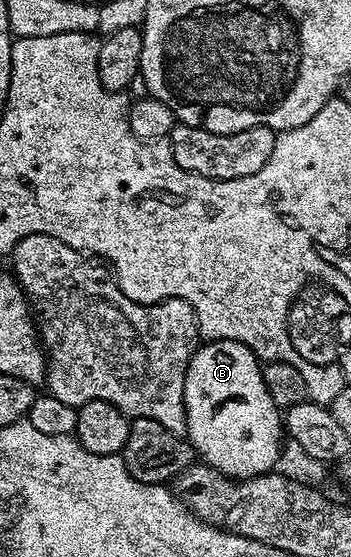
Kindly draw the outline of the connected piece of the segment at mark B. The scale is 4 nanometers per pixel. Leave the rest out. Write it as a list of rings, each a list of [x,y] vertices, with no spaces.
[[[212,339],[204,342],[195,348],[193,357],[187,366],[185,373],[185,413],[187,414],[187,433],[186,438],[195,449],[195,454],[207,466],[217,469],[222,475],[227,475],[233,480],[255,479],[259,475],[266,475],[276,470],[275,462],[279,459],[279,450],[283,447],[283,439],[285,443],[285,423],[281,418],[281,408],[274,403],[273,398],[266,389],[265,381],[262,380],[263,368],[261,361],[248,349],[245,345],[241,345],[237,341],[229,341],[228,339]]]

